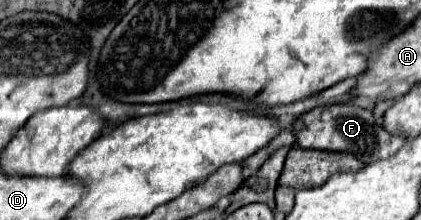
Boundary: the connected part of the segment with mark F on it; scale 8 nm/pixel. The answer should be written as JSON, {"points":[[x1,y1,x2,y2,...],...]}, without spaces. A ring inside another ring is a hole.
{"points":[[335,103,327,107,315,107,293,123,293,133,297,139,297,145,303,149,323,149,323,151,349,151,363,163,373,163,379,159,387,159,389,155,395,155,399,147,405,143,401,137,389,135,373,117,369,109,349,105,349,103]]}

